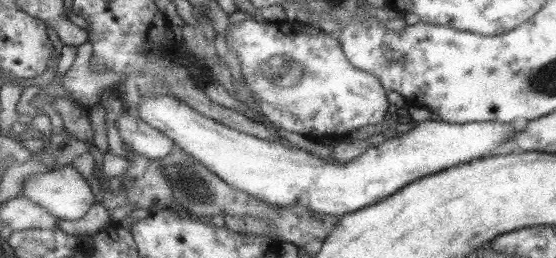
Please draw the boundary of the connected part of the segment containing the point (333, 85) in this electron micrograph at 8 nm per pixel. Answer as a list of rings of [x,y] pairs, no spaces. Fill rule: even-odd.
[[[245,19],[235,24],[228,23],[225,33],[226,47],[240,62],[241,76],[254,102],[258,104],[260,113],[270,125],[306,137],[328,134],[341,138],[356,128],[382,122],[389,107],[386,90],[380,86],[379,80],[373,74],[356,70],[344,58],[340,43],[327,27],[312,22],[302,24],[285,21],[276,24]]]

